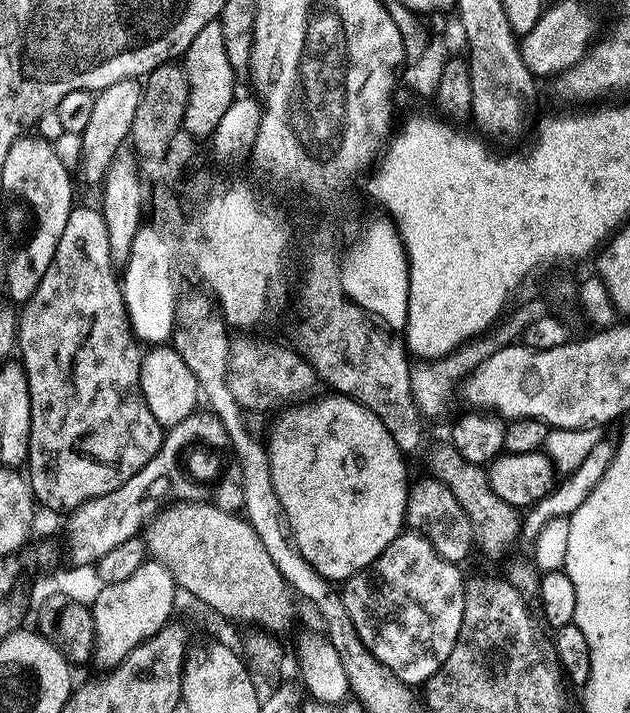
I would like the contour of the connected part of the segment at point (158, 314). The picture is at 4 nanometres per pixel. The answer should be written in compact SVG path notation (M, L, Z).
M140 236L140 240L134 238L123 268L124 311L127 313L135 339L148 346L163 345L174 331L174 301L172 302L174 279L168 275L168 260L164 260L164 244L160 244L156 236Z

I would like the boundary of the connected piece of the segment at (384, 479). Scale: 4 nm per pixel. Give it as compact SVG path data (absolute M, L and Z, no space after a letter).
M331 394L332 396L328 396L325 398L324 401L321 402L321 404L304 404L301 403L299 406L301 408L296 408L293 410L293 412L288 412L285 414L284 417L281 418L280 421L277 422L276 425L272 428L272 437L266 440L266 447L268 451L269 460L272 467L272 478L273 478L273 486L277 492L278 500L281 502L281 510L283 512L283 516L286 521L286 528L287 531L290 533L291 539L295 543L295 548L297 551L300 552L302 558L306 560L306 562L312 564L313 570L317 572L317 574L322 575L325 577L325 579L329 582L343 582L348 579L348 577L353 576L355 572L360 572L363 568L368 568L375 562L375 560L378 558L378 554L382 554L382 550L386 550L386 546L390 546L390 542L394 542L394 538L398 535L400 535L402 529L405 527L406 524L406 513L408 511L408 489L410 487L410 479L408 480L408 468L406 465L404 465L405 457L402 455L400 448L395 444L394 438L391 437L390 431L386 428L386 426L383 425L383 422L381 422L374 413L370 411L365 411L363 413L364 415L364 436L362 433L359 432L358 429L356 429L356 412L357 409L354 407L354 401L352 397L346 396L343 394Z

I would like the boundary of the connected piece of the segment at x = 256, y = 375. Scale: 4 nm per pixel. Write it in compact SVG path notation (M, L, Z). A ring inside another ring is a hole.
M244 340L231 345L228 360L228 386L241 408L252 412L264 412L283 400L299 401L312 387L318 384L318 375L312 365L287 346L274 344L251 344Z

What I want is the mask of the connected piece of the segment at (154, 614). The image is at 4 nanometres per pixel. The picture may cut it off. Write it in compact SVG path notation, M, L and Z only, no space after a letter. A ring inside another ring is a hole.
M147 559L134 574L122 582L104 584L101 593L91 604L96 630L95 663L107 670L128 656L141 642L148 640L163 624L173 619L172 607L176 604L178 589L170 570L159 560Z

